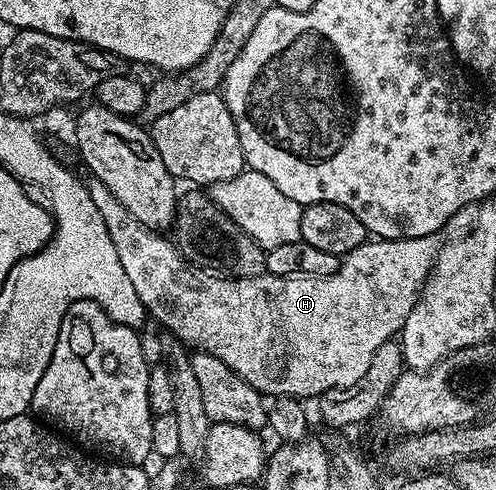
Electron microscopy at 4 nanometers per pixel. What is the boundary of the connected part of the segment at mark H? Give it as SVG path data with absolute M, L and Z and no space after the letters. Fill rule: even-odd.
M89 176L86 184L94 207L102 214L102 223L106 223L106 231L110 231L122 271L126 271L130 283L134 283L134 291L138 291L138 299L142 299L147 316L165 325L167 332L185 346L222 359L226 367L246 379L246 383L262 395L272 393L316 399L334 387L358 383L358 379L366 375L374 351L378 351L382 343L393 340L404 328L436 261L438 241L435 236L407 237L397 241L369 239L354 251L345 253L338 271L325 277L277 275L267 271L261 277L230 277L187 261L176 250L175 244L164 238L163 232L138 223L138 219L114 199L98 178Z

